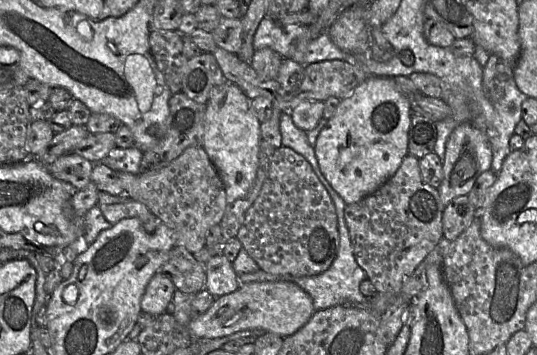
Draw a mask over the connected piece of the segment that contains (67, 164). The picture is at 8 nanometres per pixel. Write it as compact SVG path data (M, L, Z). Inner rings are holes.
M71 152L58 157L47 168L55 178L68 182L79 190L91 182L93 166L92 161Z

